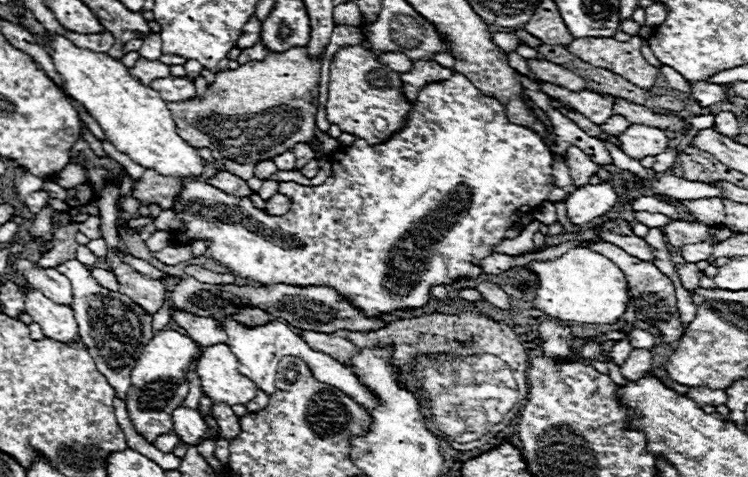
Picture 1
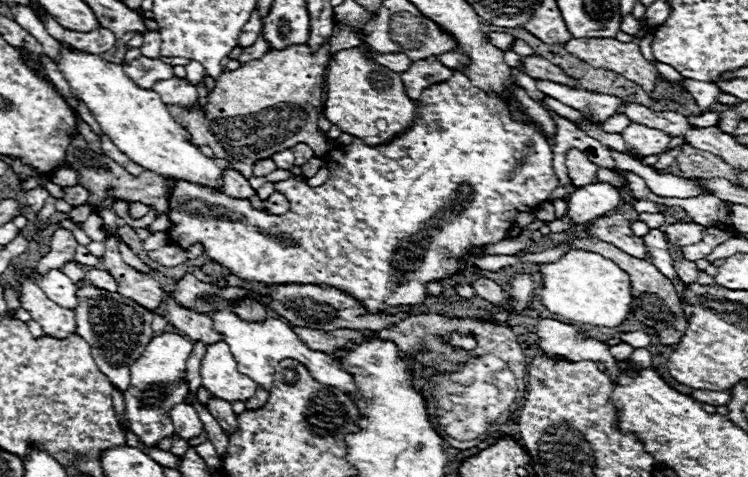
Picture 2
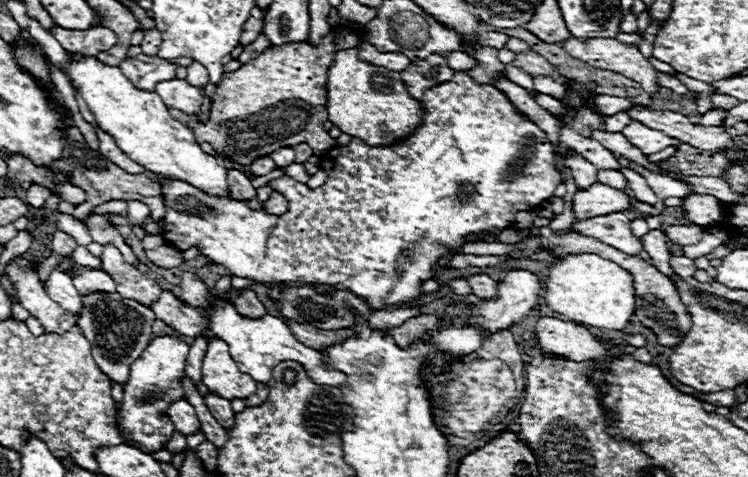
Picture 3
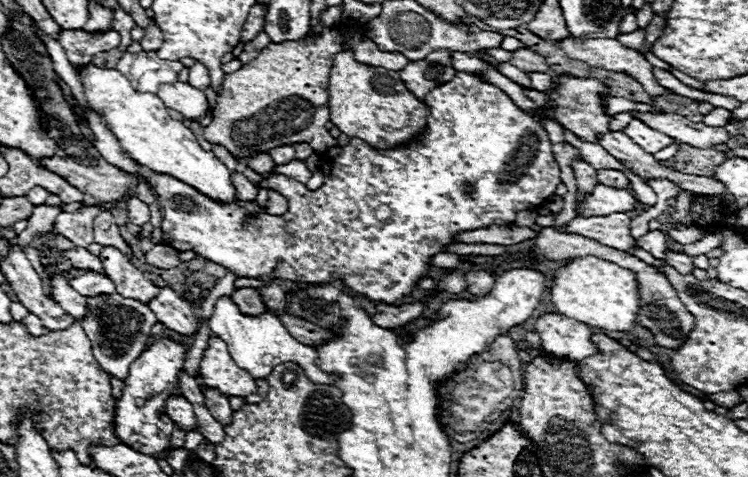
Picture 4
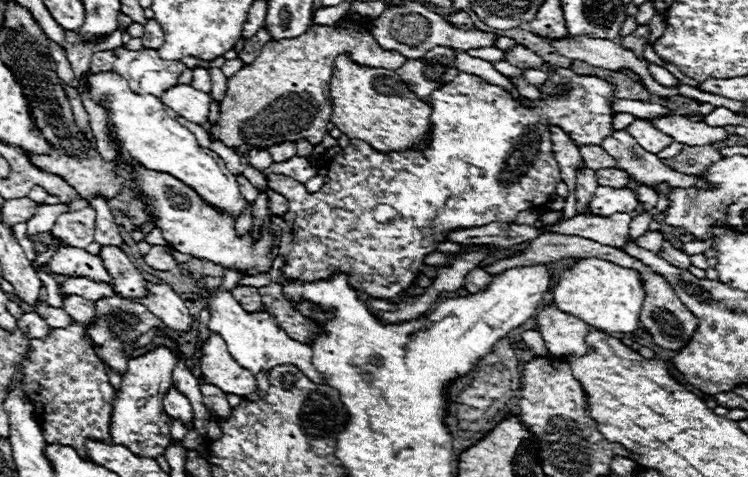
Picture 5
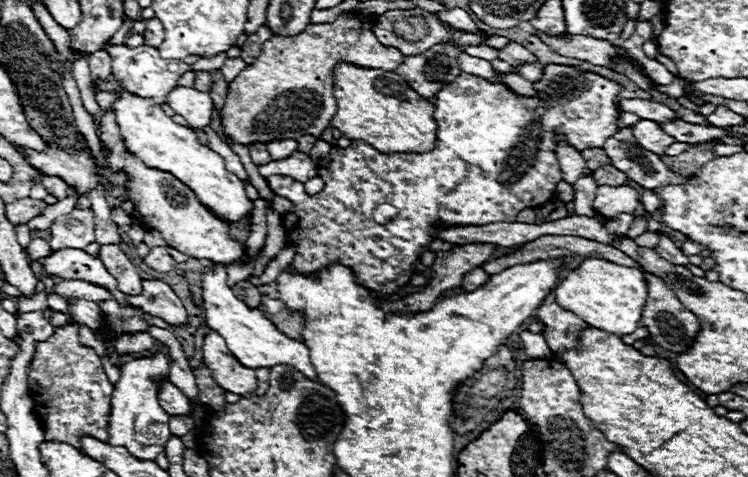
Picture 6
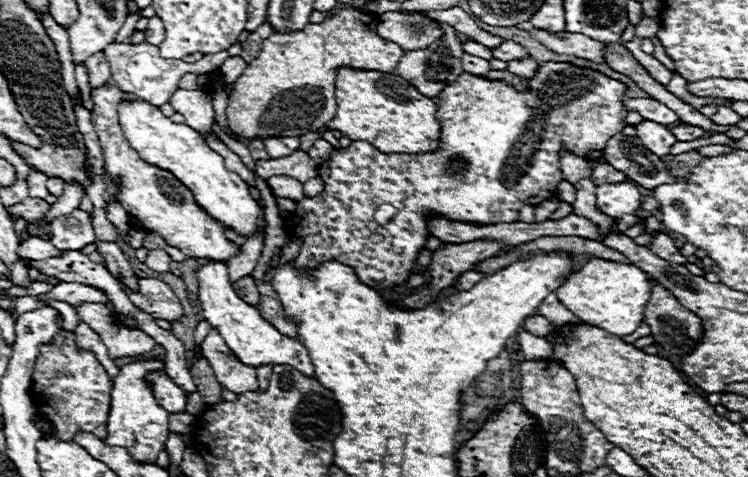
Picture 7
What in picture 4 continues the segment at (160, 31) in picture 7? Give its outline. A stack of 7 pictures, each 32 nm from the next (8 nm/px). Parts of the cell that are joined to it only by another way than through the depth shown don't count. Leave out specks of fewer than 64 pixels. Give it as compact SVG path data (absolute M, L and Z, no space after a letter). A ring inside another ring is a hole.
M152 22L150 26L146 26L144 28L144 38L142 38L142 50L146 50L146 52L156 52L160 46L162 46L162 42L164 42L164 36L162 36L162 30L156 26L156 22Z

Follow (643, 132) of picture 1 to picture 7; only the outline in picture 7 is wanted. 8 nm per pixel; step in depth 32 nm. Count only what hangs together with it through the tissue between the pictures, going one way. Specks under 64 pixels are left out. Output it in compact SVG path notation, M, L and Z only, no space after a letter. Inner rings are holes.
M656 122L636 124L636 132L638 132L642 144L644 144L650 152L654 152L656 156L668 156L672 144L676 142L676 136L674 136L668 128L660 126L660 124L656 124Z

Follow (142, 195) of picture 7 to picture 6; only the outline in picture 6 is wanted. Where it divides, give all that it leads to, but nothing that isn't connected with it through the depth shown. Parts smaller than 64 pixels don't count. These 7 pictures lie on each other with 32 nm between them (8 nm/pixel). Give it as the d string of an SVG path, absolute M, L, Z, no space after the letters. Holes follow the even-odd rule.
M96 92L96 102L102 108L98 134L100 134L100 142L110 152L110 156L106 158L110 170L124 172L128 176L124 196L126 196L126 202L130 202L134 210L142 216L142 224L152 230L158 230L168 246L192 258L206 258L216 264L230 264L232 260L244 256L242 244L228 236L228 224L216 218L208 208L204 208L186 184L182 184L170 172L148 168L126 148L126 142L122 140L120 128L116 124L116 114L114 114L116 98L118 98L116 92Z

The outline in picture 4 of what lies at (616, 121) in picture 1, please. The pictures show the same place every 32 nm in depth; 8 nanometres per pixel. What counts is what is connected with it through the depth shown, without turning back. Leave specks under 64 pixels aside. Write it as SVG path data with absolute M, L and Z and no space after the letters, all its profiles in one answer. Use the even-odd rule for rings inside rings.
M614 114L614 116L610 118L610 130L612 130L612 132L620 132L620 130L624 130L632 120L634 120L632 114Z

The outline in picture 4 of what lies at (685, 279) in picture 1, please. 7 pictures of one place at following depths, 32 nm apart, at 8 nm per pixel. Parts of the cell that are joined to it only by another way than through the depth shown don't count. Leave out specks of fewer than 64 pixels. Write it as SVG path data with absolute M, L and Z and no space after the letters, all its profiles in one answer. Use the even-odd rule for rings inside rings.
M666 248L666 262L674 268L678 268L678 272L692 272L694 264L692 264L692 258L682 254L682 252L674 252L670 248Z

